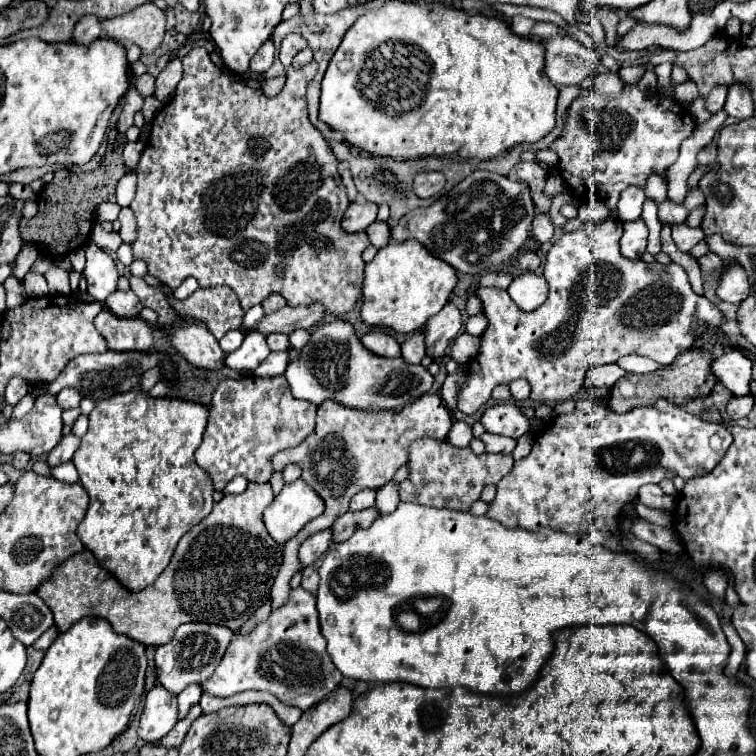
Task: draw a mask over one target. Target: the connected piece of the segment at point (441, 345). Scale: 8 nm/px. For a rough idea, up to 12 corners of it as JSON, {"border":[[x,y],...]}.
{"border":[[454,303],[424,325],[426,355],[440,359],[462,327]]}

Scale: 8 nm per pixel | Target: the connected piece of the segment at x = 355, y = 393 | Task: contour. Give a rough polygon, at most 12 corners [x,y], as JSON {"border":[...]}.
{"border":[[326,321],[284,371],[296,399],[394,411],[428,393],[422,365]]}

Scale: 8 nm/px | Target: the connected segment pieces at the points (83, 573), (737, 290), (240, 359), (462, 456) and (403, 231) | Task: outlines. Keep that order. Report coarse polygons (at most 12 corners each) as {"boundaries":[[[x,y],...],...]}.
{"boundaries":[[[270,483],[224,495],[144,591],[84,549],[36,589],[60,633],[104,617],[152,647],[182,623],[238,631],[282,547]],[[730,263],[716,295],[726,303],[744,301],[750,285],[746,271]],[[246,333],[226,357],[236,371],[254,371],[268,355],[266,337]],[[448,441],[408,447],[400,501],[468,511],[512,455]],[[474,171],[390,229],[456,271],[516,257],[534,219],[524,183]]]}

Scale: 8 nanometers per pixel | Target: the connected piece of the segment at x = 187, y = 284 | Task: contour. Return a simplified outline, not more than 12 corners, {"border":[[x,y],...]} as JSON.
{"border":[[188,277],[176,291],[176,299],[186,299],[198,289],[196,279]]}

